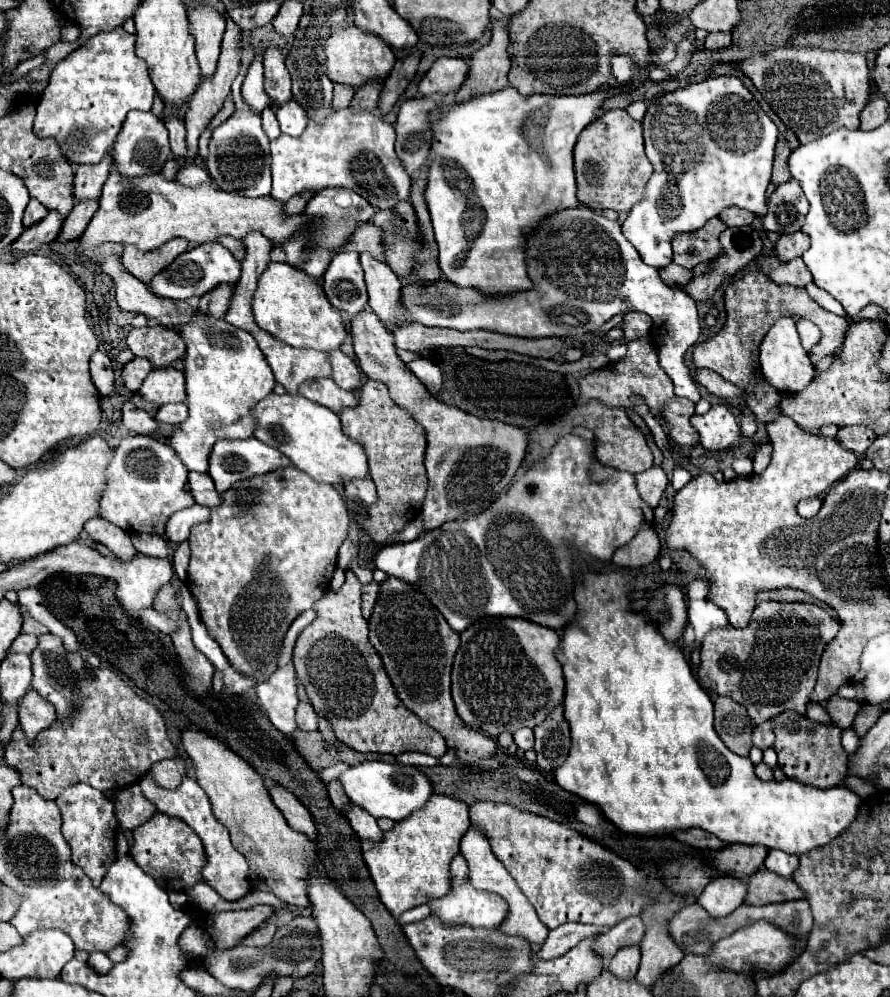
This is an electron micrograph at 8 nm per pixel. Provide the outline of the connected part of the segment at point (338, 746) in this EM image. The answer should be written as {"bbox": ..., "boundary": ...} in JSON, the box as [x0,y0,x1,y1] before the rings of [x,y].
{"bbox":[290,728,396,772],"boundary":[[[300,728],[294,730],[294,734],[290,736],[296,750],[304,756],[304,760],[308,762],[308,766],[318,772],[326,766],[332,766],[336,762],[344,762],[348,766],[356,766],[364,760],[380,760],[380,762],[396,762],[394,756],[390,754],[374,754],[374,752],[368,752],[368,754],[362,754],[362,752],[356,752],[352,748],[348,748],[346,744],[342,742],[336,742],[336,744],[326,744],[326,740],[322,738],[320,730],[314,730],[314,732],[304,732]]]}

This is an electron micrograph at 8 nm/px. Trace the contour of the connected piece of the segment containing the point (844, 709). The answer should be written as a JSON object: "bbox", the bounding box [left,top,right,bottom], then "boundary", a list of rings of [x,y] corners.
{"bbox":[824,696,860,730],"boundary":[[[832,696],[824,706],[826,706],[828,716],[832,718],[832,724],[836,724],[842,730],[852,726],[854,716],[860,710],[860,704],[856,700],[846,700],[840,696]]]}

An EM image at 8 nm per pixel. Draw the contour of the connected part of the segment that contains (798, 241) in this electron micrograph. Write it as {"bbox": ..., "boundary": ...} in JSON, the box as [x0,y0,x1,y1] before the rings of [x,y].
{"bbox":[774,232,810,262],"boundary":[[[804,232],[782,234],[774,244],[774,254],[780,262],[790,262],[792,258],[802,256],[810,248],[810,238]]]}

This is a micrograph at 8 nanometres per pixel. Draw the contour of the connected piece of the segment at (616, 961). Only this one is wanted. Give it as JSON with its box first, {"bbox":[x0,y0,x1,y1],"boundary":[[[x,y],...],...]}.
{"bbox":[608,948,640,980],"boundary":[[[622,948],[616,952],[612,960],[608,960],[608,970],[620,980],[630,980],[636,976],[638,964],[640,964],[640,948]]]}

